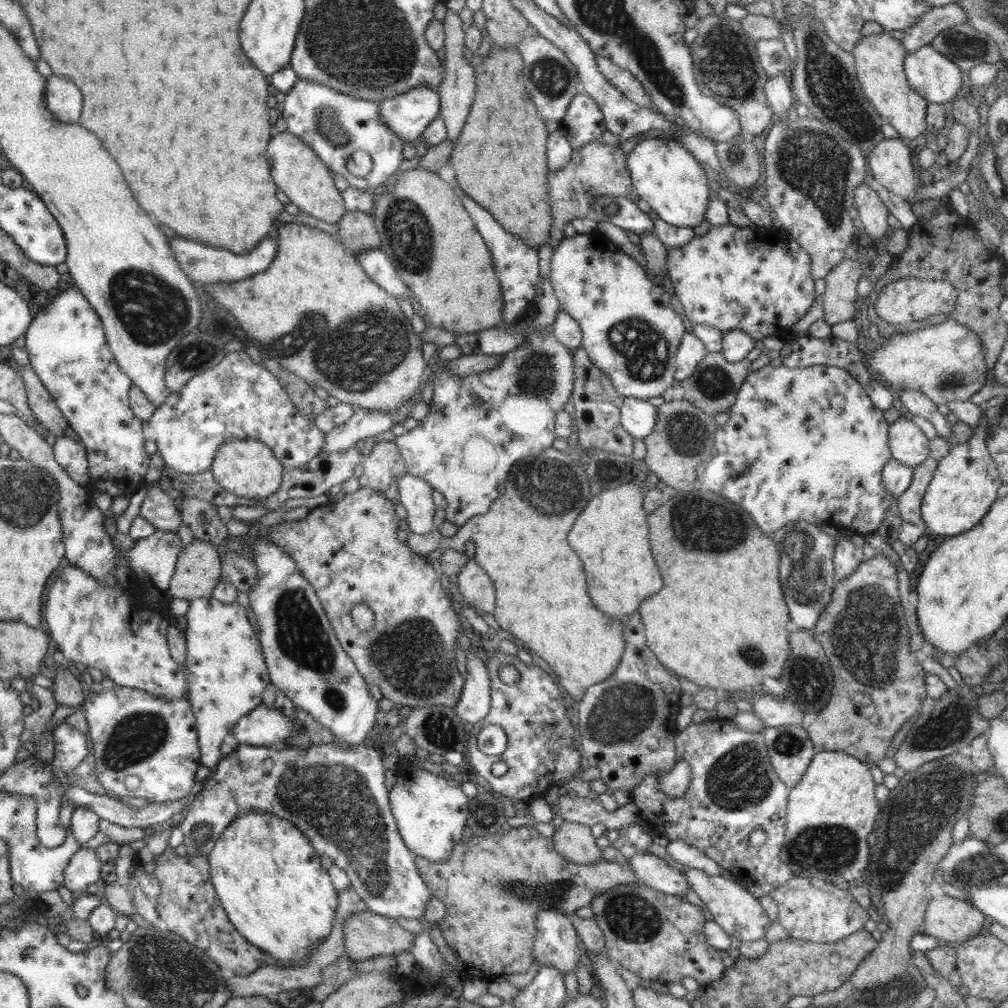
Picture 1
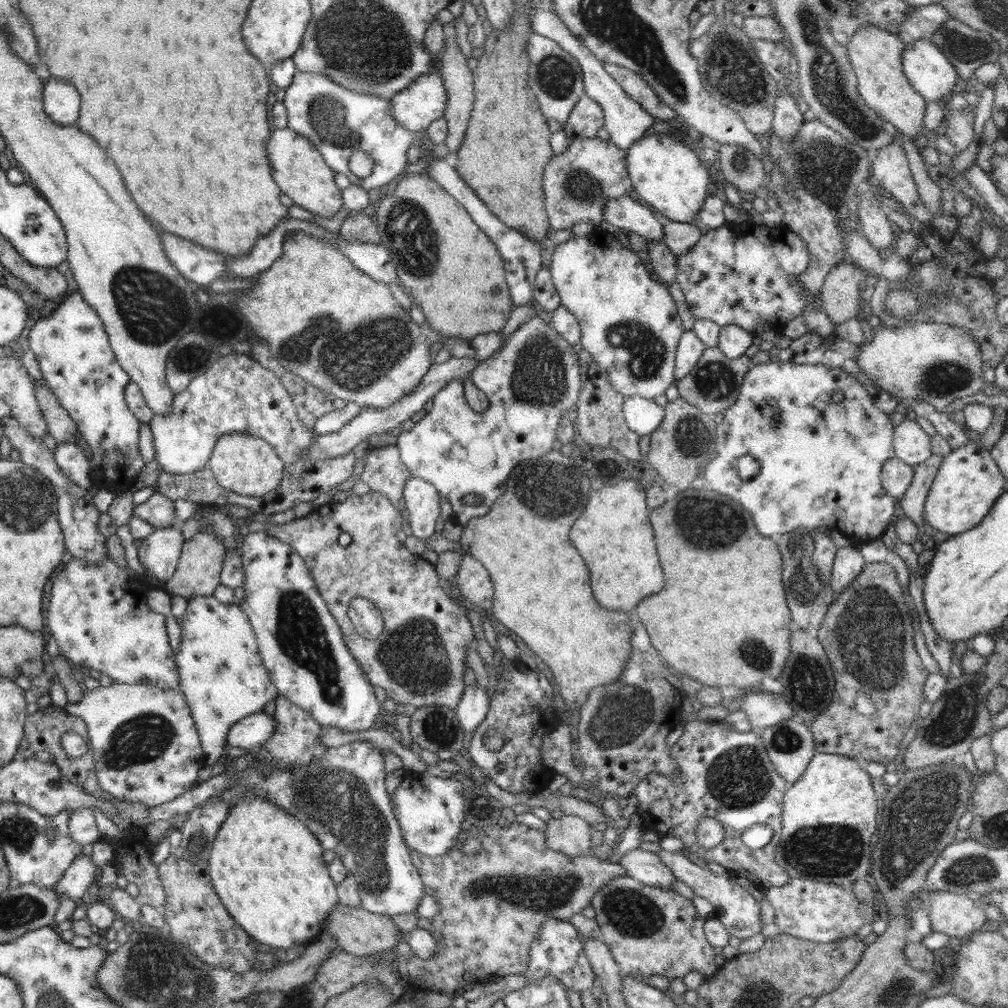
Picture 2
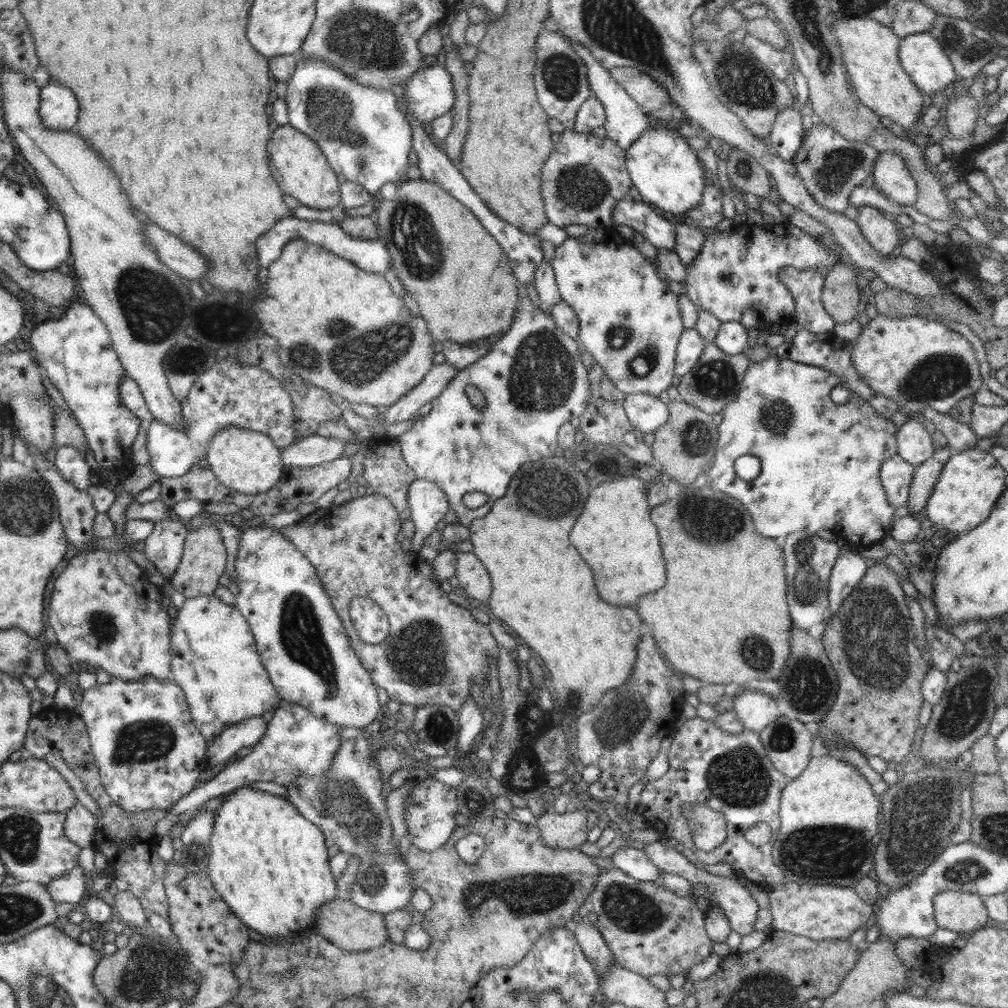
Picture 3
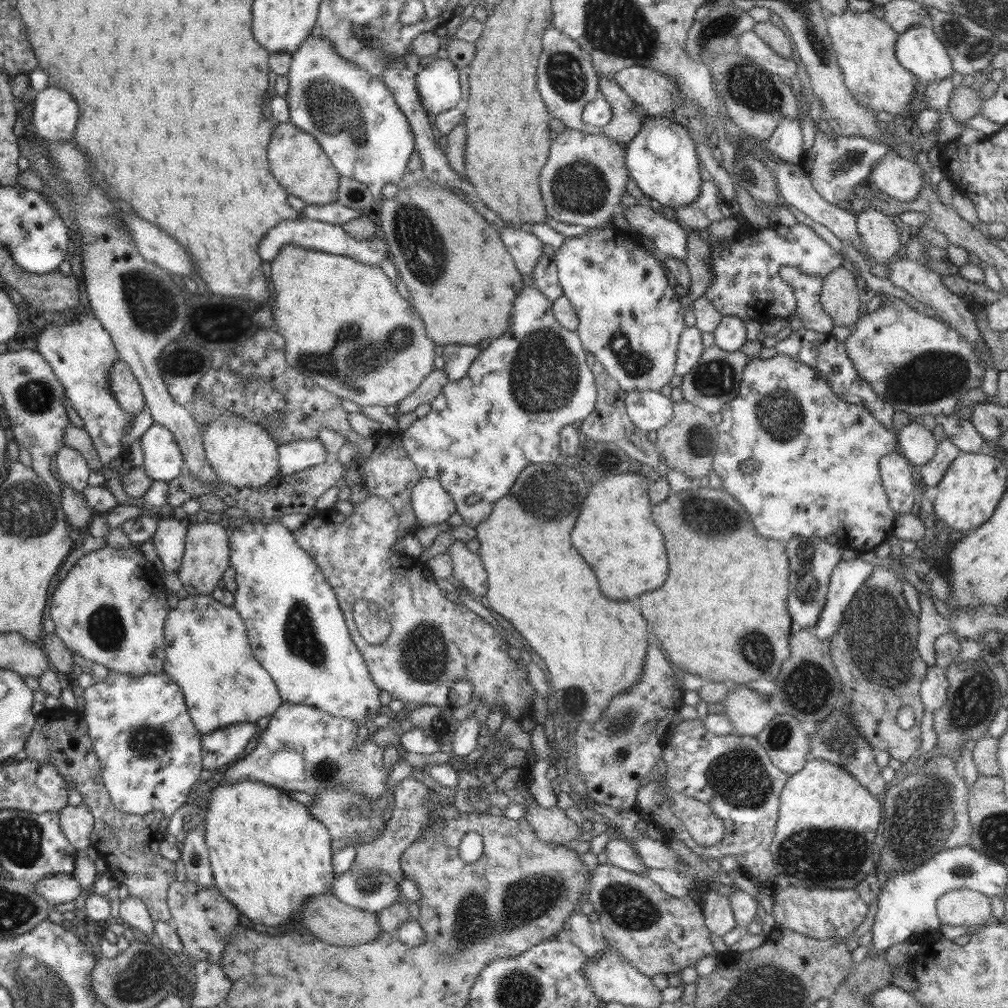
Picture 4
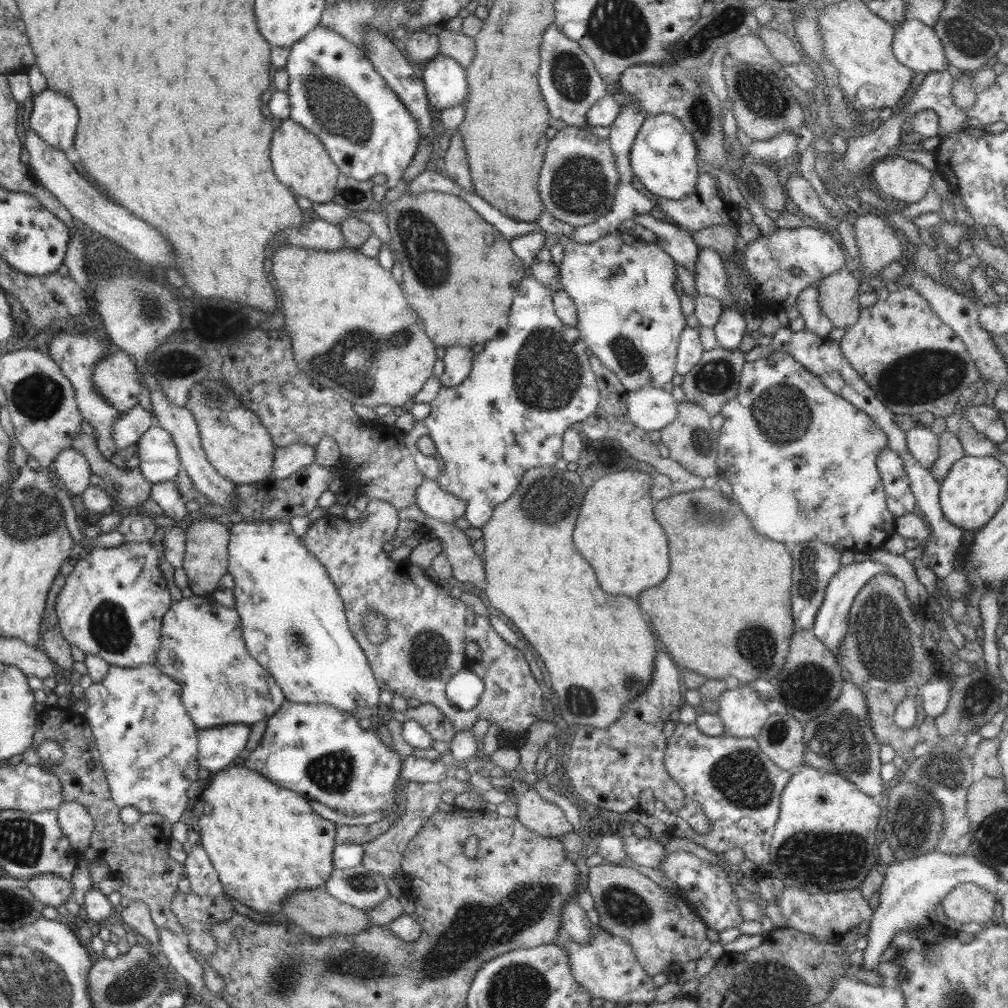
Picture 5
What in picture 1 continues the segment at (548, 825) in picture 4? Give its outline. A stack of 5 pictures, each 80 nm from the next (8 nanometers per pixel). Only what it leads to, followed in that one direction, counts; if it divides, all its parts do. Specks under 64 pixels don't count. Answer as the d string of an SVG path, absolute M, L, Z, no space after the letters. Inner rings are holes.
M565 820L564 825L555 830L551 840L554 850L570 862L594 864L597 860L603 859L602 848L596 845L591 827L585 824Z

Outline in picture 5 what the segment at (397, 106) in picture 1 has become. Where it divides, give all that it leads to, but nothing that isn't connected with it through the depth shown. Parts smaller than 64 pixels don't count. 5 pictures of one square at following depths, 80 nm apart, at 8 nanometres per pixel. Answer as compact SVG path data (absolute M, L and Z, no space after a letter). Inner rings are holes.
M438 53L425 63L422 80L430 109L436 114L441 109L460 105L469 94L467 72L456 60Z

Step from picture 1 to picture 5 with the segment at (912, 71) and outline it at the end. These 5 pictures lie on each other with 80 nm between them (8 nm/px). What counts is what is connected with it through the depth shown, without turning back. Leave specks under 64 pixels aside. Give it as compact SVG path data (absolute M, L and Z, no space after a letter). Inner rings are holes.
M905 18L897 26L892 43L894 56L915 73L947 70L947 58L935 30L916 18Z

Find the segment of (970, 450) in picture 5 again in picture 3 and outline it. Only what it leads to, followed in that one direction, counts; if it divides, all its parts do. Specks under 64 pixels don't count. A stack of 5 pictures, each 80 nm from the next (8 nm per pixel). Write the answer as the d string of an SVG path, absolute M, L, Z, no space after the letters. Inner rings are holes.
M925 408L922 412L924 418L932 421L936 430L940 430L946 437L947 443L956 451L977 447L977 434L969 424L962 424L954 420L949 414L940 414L931 408Z

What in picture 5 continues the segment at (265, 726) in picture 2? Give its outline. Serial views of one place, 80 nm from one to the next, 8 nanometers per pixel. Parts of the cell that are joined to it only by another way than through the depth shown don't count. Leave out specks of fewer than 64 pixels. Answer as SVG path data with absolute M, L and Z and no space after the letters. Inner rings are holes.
M233 723L197 729L198 766L211 773L228 768L238 756L246 754L251 726Z

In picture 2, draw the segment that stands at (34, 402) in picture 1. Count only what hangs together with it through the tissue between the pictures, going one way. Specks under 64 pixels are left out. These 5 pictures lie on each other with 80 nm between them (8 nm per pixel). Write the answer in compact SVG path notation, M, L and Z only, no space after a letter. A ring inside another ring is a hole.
M34 380L35 395L50 436L56 443L75 443L80 436L76 423L66 413L57 396L45 384Z

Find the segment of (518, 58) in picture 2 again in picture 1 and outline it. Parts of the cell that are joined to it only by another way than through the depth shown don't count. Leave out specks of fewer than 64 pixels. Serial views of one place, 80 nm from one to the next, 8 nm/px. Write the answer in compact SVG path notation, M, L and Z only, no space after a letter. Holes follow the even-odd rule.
M492 46L489 55L483 63L475 68L475 97L461 134L453 144L451 153L454 181L458 186L482 204L488 212L498 216L496 220L504 230L520 237L530 248L538 250L546 244L551 236L552 216L550 216L550 201L546 188L548 172L547 138L545 121L536 110L535 104L529 98L522 81L521 70L524 68L522 55L513 46Z

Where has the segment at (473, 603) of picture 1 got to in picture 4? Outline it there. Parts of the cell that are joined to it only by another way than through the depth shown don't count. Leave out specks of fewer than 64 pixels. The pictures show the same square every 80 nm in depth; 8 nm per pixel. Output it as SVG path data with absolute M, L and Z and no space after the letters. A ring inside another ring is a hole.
M461 540L448 546L447 553L453 562L453 576L461 582L462 590L478 599L487 596L487 572L479 554L470 551Z

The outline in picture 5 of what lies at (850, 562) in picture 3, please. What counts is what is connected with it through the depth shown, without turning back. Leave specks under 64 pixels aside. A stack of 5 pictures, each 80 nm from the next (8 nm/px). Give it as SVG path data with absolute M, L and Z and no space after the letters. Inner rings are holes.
M872 559L864 560L862 562L853 562L846 566L841 566L837 573L830 579L828 583L823 603L821 604L818 614L816 614L816 620L812 634L818 638L819 642L822 642L828 650L832 653L832 656L838 656L838 650L842 646L842 640L848 635L848 616L852 603L859 593L859 590L878 573L890 573L889 568L878 562L872 561Z

